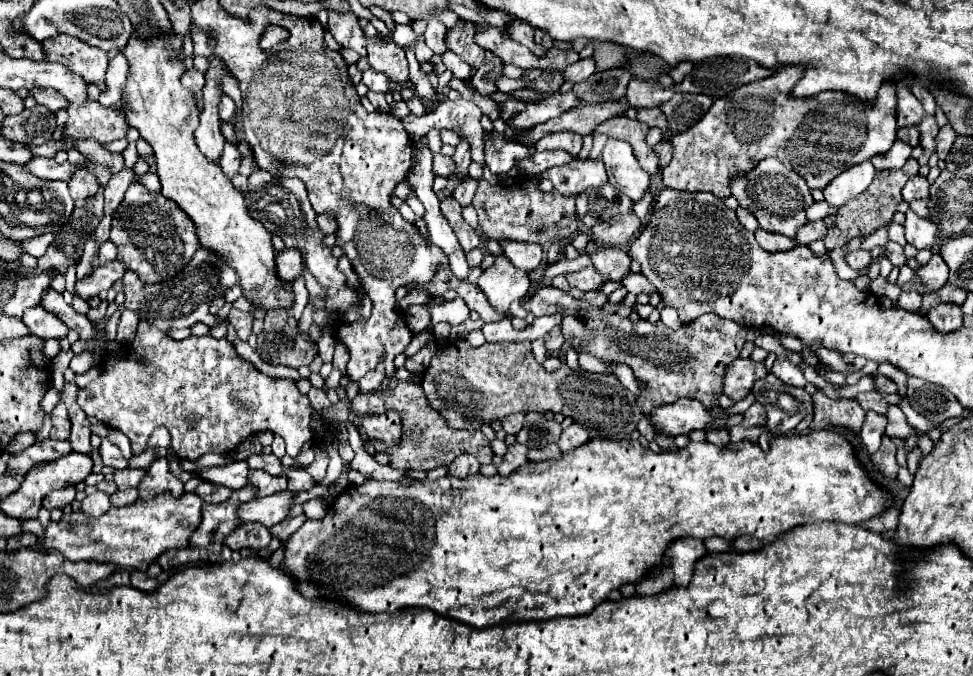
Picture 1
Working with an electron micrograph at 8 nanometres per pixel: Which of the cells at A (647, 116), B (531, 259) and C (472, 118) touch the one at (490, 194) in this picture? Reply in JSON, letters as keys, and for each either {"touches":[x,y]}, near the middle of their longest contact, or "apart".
{"A":"apart","B":{"touches":[523,242]},"C":{"touches":[489,182]}}

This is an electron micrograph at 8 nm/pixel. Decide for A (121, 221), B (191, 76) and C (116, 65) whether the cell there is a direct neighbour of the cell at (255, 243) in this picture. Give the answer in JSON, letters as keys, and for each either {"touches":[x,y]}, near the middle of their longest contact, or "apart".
{"A":{"touches":[187,215]},"B":{"touches":[183,84]},"C":{"touches":[127,74]}}

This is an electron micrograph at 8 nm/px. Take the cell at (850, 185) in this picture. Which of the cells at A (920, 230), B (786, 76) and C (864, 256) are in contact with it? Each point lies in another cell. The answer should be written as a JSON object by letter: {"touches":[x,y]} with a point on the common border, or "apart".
{"A":"apart","B":{"touches":[844,171]},"C":"apart"}

